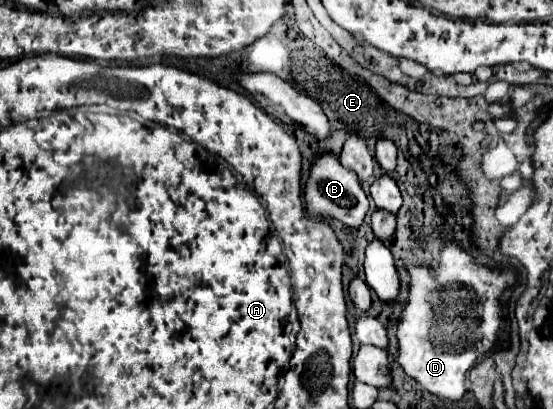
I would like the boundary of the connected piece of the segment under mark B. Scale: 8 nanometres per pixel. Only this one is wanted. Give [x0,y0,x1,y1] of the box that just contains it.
[304,152,368,228]

